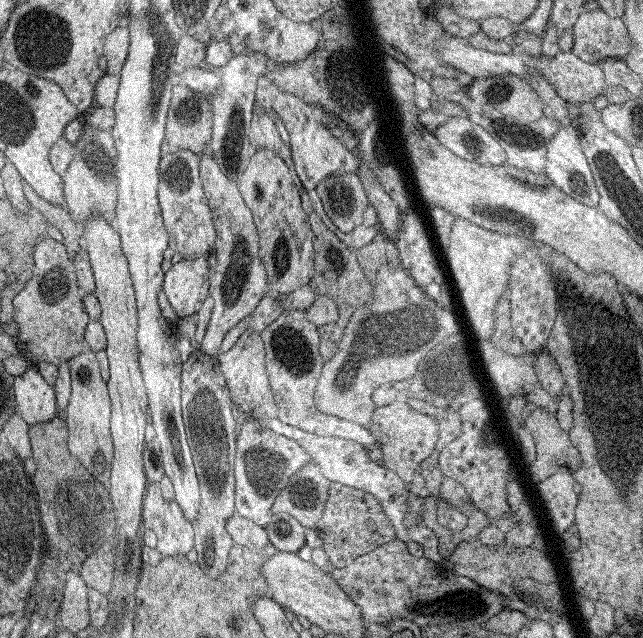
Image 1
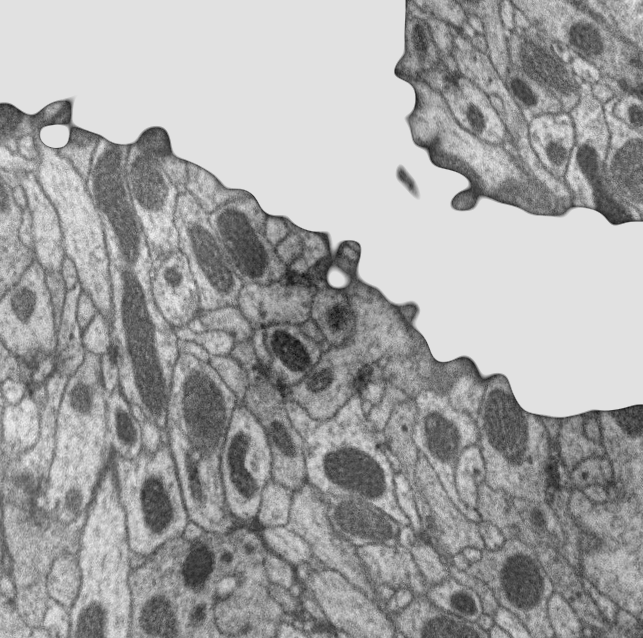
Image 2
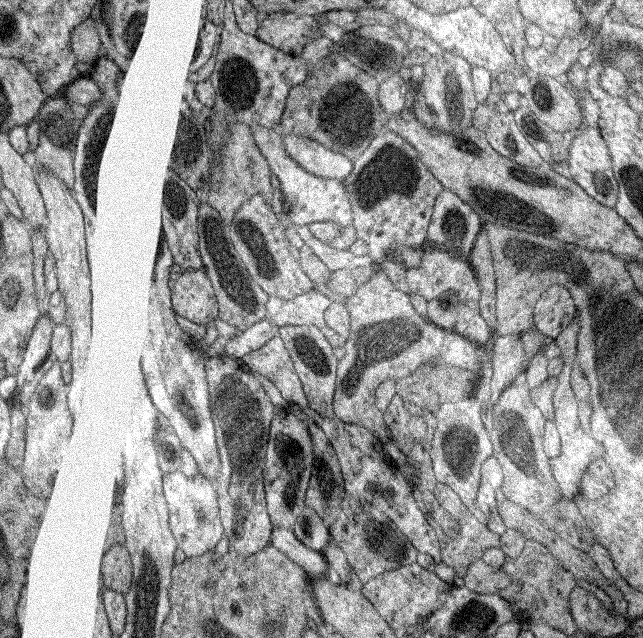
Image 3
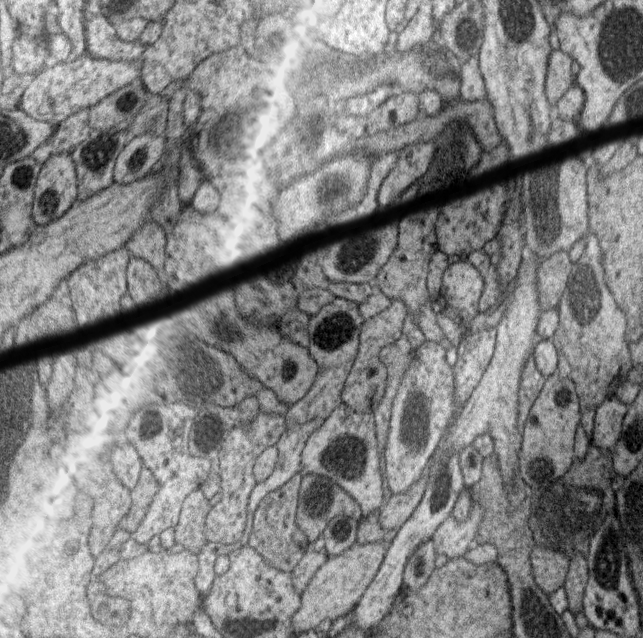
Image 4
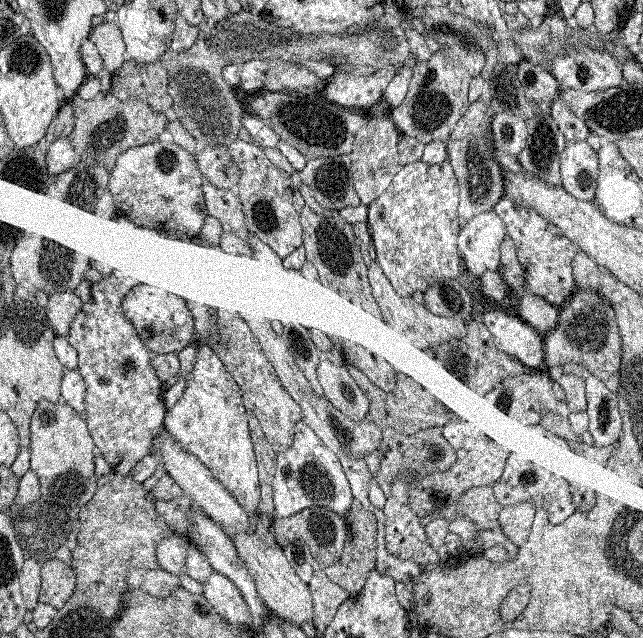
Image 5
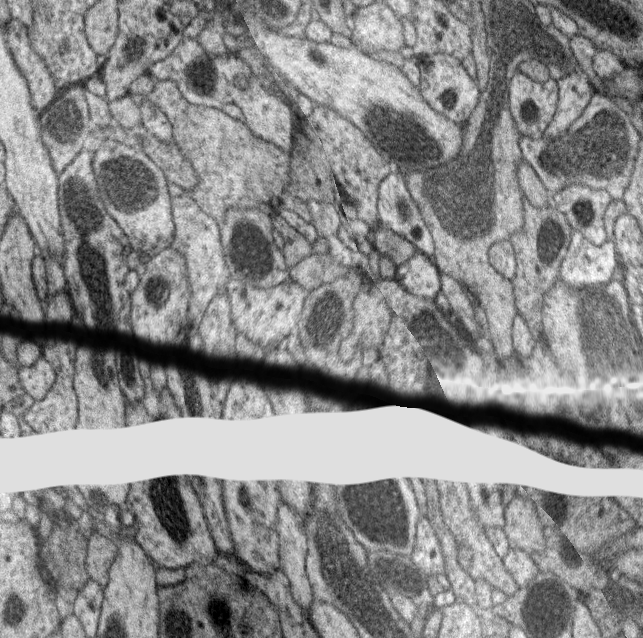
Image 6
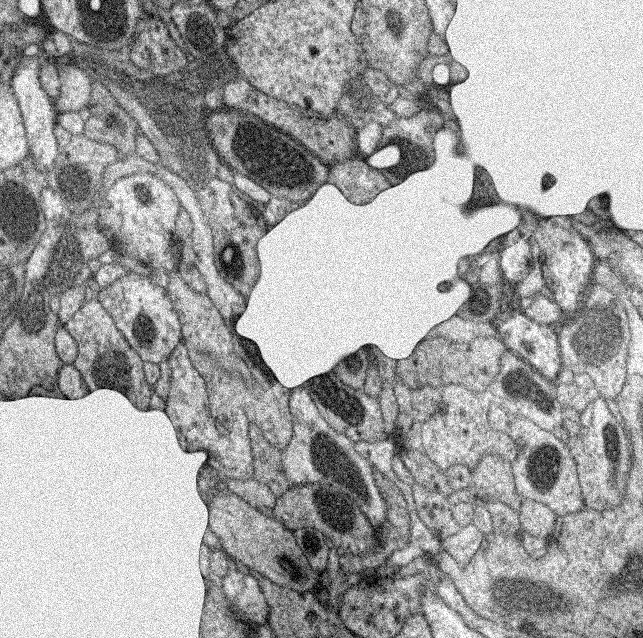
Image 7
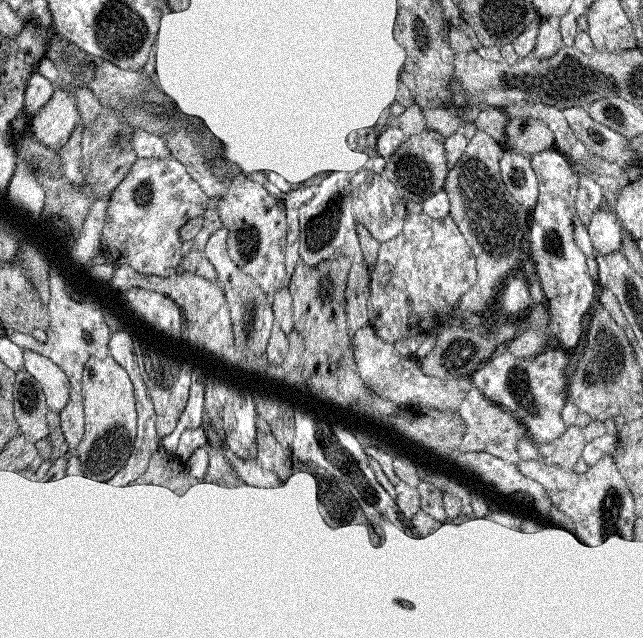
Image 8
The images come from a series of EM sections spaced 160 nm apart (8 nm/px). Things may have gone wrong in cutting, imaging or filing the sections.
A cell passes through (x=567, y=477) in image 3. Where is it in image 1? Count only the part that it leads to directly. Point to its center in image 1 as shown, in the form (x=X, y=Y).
(x=557, y=455)

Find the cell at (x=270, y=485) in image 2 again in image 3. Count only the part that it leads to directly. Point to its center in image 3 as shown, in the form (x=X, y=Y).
(x=312, y=531)

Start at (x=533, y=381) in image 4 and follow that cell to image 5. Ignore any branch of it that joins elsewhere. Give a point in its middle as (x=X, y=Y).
(x=126, y=406)

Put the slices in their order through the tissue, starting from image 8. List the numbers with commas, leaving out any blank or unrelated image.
8, 7, 5, 4, 1, 3, 2, 6

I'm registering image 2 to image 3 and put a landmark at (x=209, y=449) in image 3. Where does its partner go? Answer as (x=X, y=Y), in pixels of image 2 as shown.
(x=178, y=450)

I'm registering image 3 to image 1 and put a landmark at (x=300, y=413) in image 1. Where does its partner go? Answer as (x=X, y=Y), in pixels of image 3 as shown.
(x=330, y=408)

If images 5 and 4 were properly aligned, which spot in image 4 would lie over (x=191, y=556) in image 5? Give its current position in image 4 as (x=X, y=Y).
(x=440, y=538)

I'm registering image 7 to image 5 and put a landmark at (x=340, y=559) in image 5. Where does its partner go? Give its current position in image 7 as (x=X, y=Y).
(x=357, y=535)

